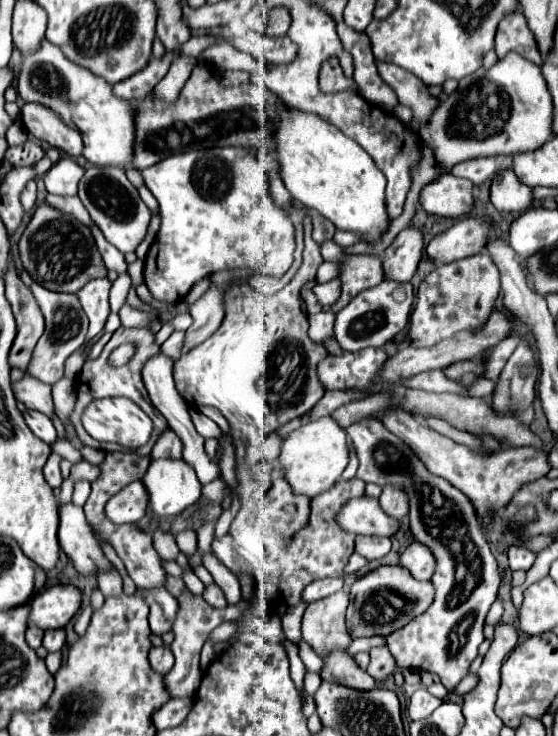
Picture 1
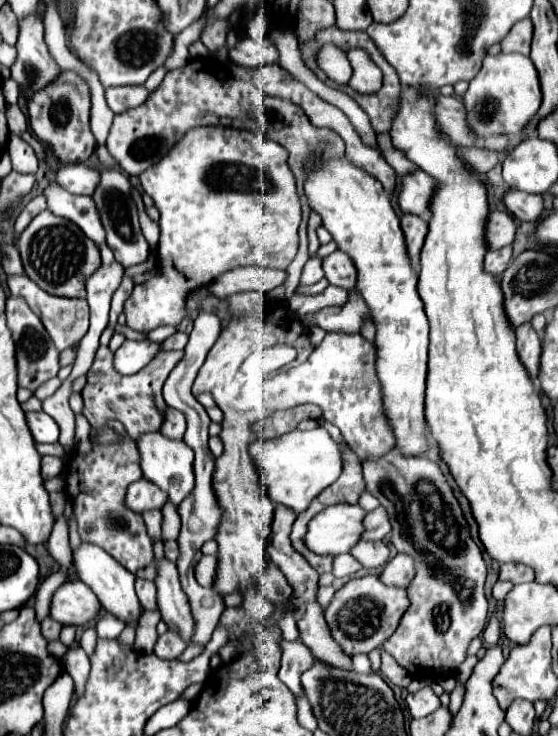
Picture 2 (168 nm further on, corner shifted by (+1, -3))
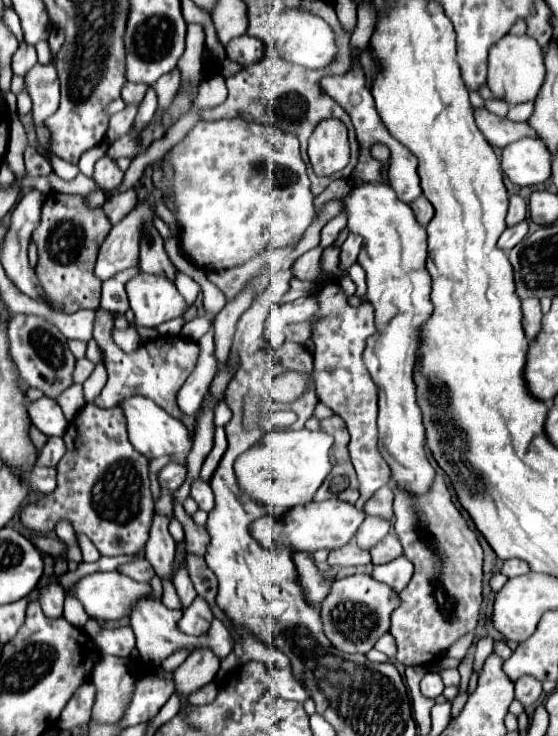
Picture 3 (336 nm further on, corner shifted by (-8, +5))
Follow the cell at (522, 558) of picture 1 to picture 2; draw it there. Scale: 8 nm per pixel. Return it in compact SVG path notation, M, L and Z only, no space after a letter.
M506 562L500 568L500 580L510 580L514 584L520 582L532 582L534 580L534 570L526 564L518 564L518 562Z

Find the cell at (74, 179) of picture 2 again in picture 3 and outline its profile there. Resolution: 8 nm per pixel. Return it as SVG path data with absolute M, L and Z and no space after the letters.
M103 156L97 164L95 164L95 174L93 180L103 188L103 190L113 190L115 186L121 184L123 180L123 172L119 170L115 160L109 160L109 156Z

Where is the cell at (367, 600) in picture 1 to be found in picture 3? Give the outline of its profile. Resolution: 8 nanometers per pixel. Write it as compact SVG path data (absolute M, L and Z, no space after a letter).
M367 574L337 578L321 604L323 632L335 648L349 654L367 654L375 642L389 630L391 612L399 606L399 596Z

